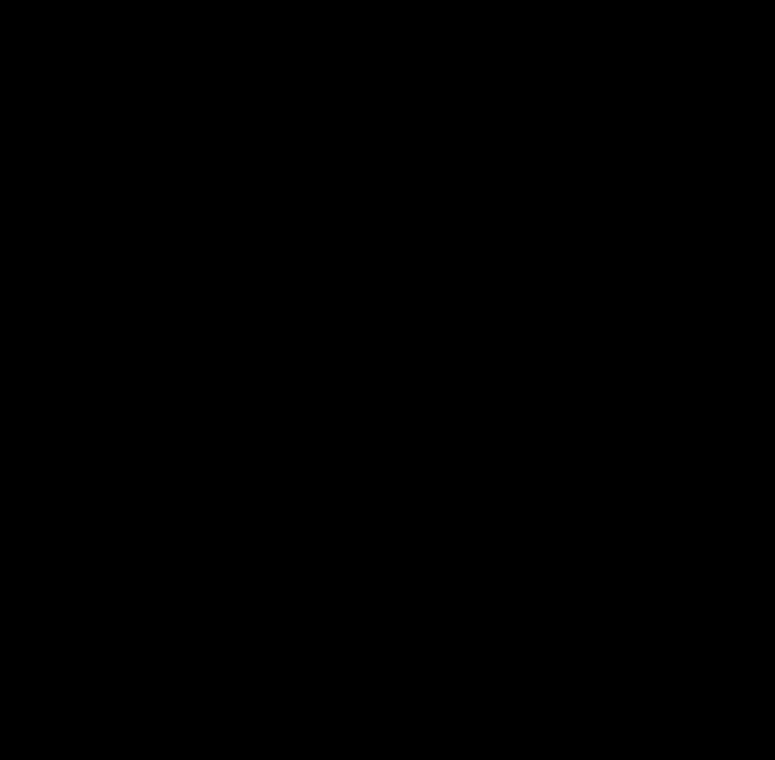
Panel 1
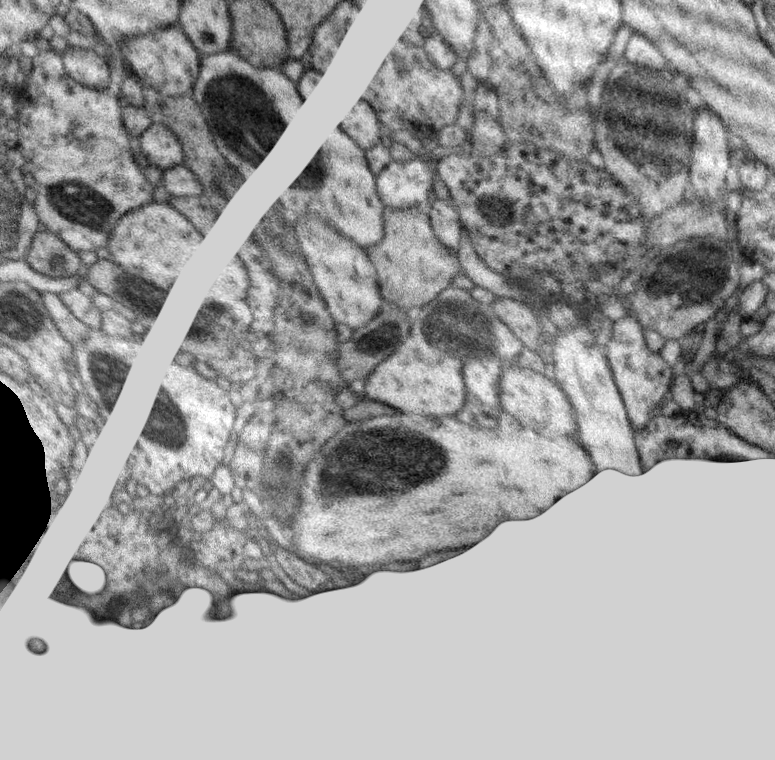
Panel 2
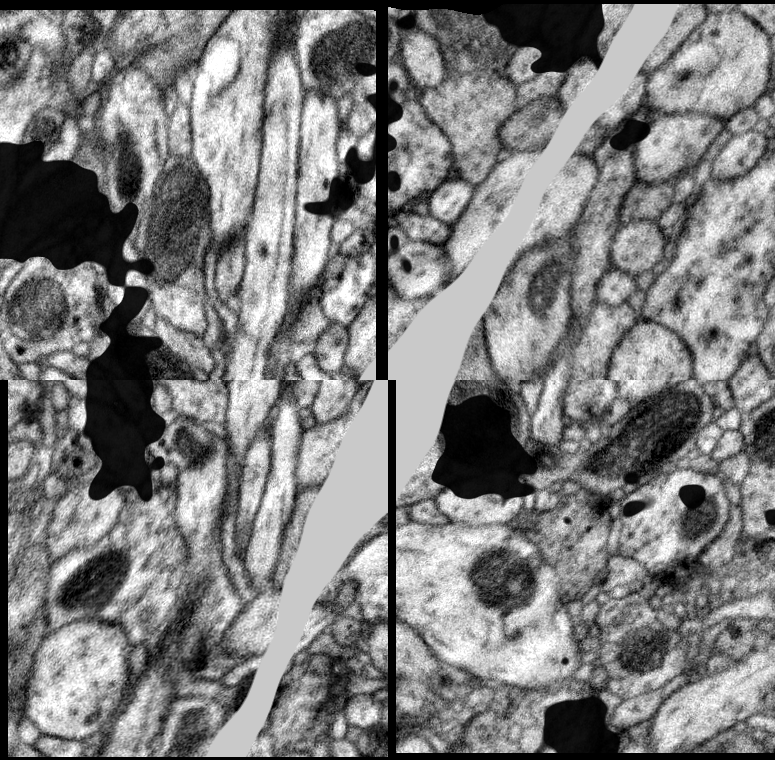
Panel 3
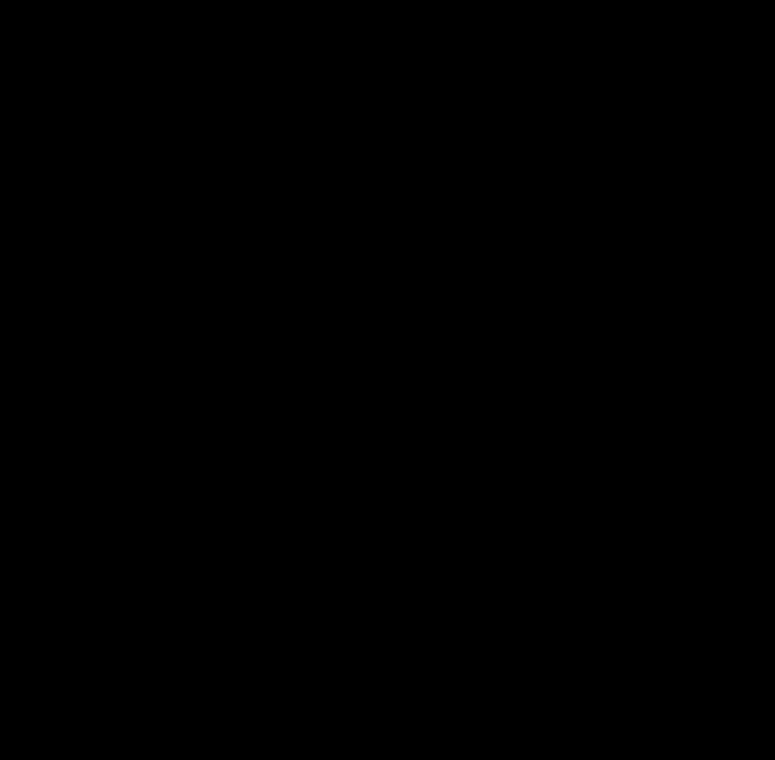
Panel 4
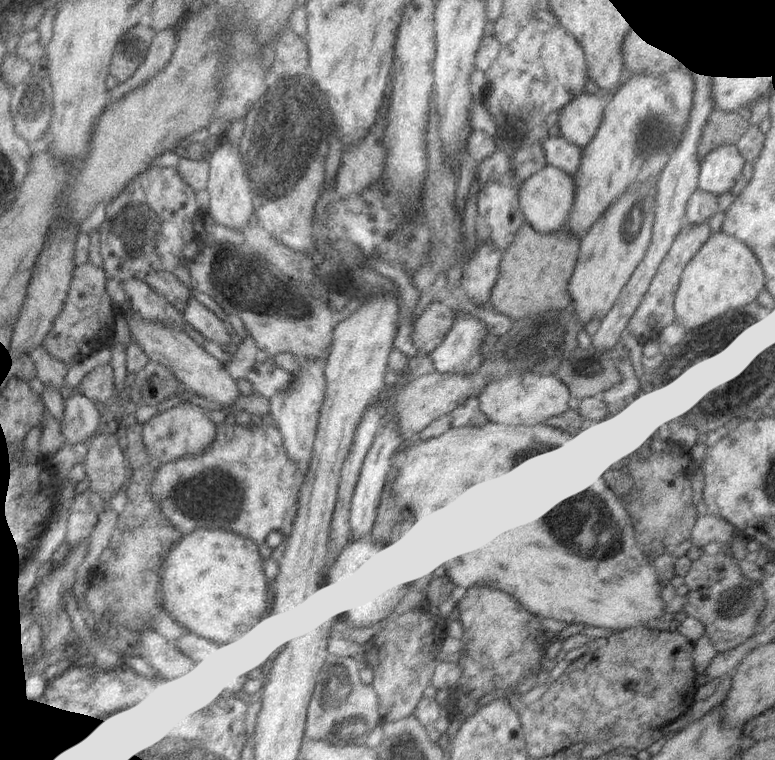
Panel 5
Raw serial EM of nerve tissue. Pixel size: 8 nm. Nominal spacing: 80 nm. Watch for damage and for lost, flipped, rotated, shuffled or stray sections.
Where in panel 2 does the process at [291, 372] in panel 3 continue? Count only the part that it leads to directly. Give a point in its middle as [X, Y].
[519, 317]

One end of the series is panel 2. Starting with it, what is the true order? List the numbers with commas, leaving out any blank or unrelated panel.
2, 5, 3

